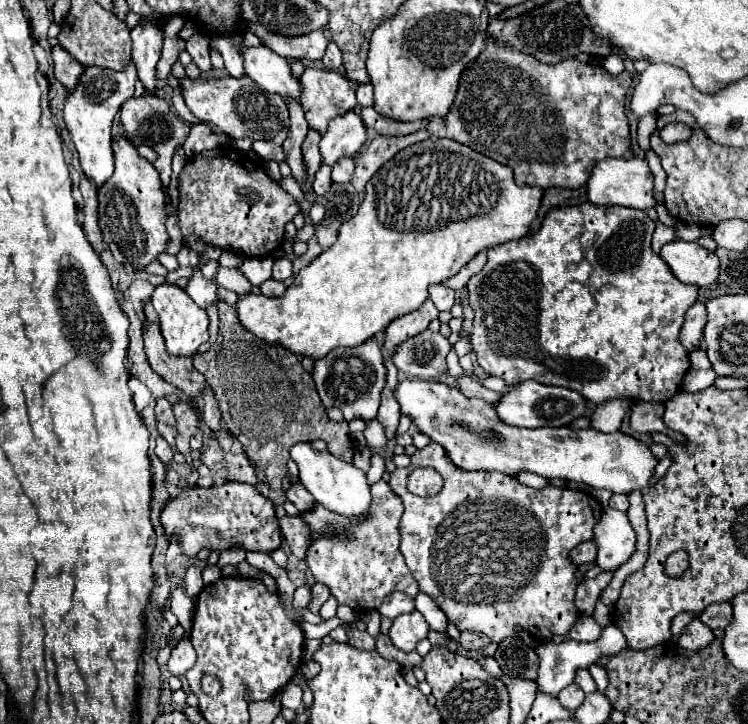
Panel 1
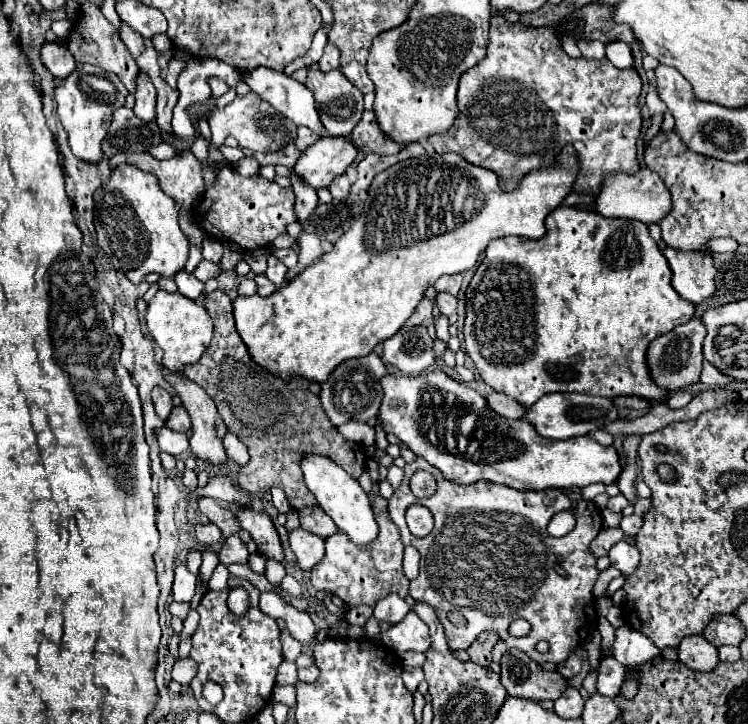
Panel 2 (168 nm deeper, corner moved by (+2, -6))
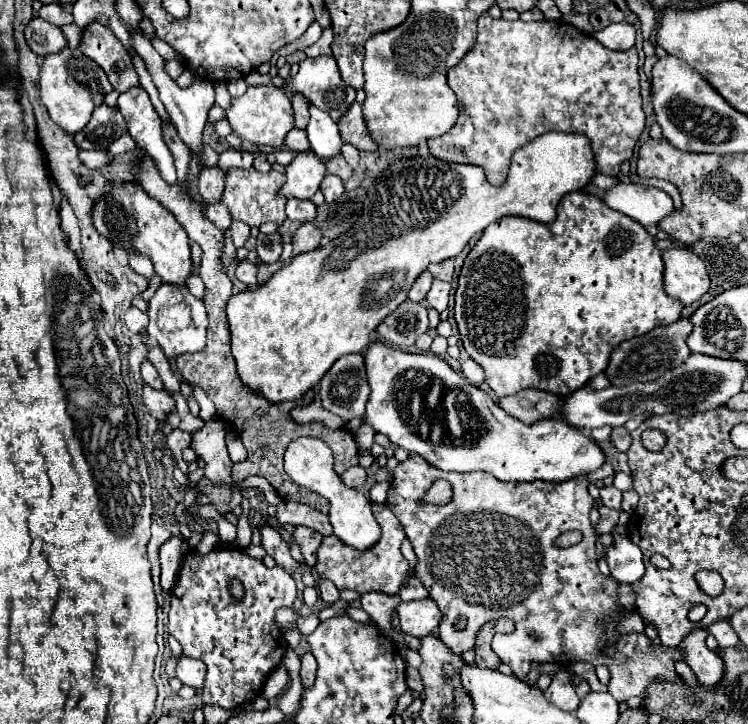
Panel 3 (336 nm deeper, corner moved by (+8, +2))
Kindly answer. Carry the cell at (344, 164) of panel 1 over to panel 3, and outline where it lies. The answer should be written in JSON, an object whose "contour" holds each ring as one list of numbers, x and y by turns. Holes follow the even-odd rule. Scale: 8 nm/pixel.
{"contour":[[326,175,320,183,320,191,322,191,326,203,334,203,344,193,344,183,342,183,342,179,338,179,334,175]]}

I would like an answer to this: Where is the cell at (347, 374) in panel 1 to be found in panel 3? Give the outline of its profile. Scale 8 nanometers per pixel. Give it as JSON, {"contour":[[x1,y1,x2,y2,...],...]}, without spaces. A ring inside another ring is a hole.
{"contour":[[348,355,338,359,328,375,320,381,322,407,334,415,350,421,364,415,364,407,370,395,370,387,364,375,364,357]]}

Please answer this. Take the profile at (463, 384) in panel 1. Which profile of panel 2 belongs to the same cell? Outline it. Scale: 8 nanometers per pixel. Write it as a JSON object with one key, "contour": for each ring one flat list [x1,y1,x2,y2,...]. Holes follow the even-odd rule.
{"contour":[[492,393,492,395,486,397,486,403,488,403,488,407,490,407,492,411,496,411,496,413,502,415,502,417,508,417,508,419,522,419,524,407,522,407,518,401,510,399,508,395]]}

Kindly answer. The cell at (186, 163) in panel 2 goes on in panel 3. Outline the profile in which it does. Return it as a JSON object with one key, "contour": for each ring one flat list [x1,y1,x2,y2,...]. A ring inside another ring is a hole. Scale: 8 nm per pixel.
{"contour":[[80,151,78,157,88,169,100,169,112,163,112,155,108,155,106,151]]}

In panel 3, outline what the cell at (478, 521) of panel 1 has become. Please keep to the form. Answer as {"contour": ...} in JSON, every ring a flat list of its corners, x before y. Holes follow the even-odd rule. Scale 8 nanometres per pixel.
{"contour":[[410,455,404,463,398,463,396,471,394,471,394,481,390,483,390,489,388,489,388,507,392,509,392,513,398,517,400,525,404,527,406,531,406,537,410,539,412,547,414,547,414,553,418,557,418,563,416,563,416,575,420,575,424,587,428,589,430,597,438,603,440,611,444,613,442,617,442,623,440,623,440,639,442,643,454,653,454,655,462,655,464,651,468,649,474,649,474,643,476,643,476,635,480,631,480,627,492,619,500,619,500,617,506,617,506,619,512,619,514,625,516,625,516,631,510,633,510,635,494,635,492,639,492,651,502,659,502,663,510,665,514,675,518,679,526,679,528,675,528,669,530,669,530,663,536,661,536,663,558,663,558,665,572,665,576,661,586,661,590,665,604,665,610,669,610,695,616,699,616,701,626,701,630,697,638,697,644,701,646,697,646,689,654,683,654,681,666,681,666,683,674,683,674,679,678,679,680,675,674,671,674,663,676,661,684,661,682,657,682,649,680,647,664,647,664,645,654,645,644,633,636,633,636,631,630,631,630,633,620,633,618,631,618,623,622,621,624,617,624,609,622,605,618,603,618,587,620,583,616,579,612,579,612,575,604,577,600,571,598,571,598,565,596,565,596,533,590,525,590,519,588,519,588,513,592,509,592,497,588,493,588,479,586,477,576,477,576,479,568,479,568,481,560,483,550,483,542,480,536,480,532,482,502,482,498,481,496,477,488,475,488,473,446,473,446,471,440,471,436,467,432,467,424,457,420,455],[438,479,446,479,450,485,452,485,452,501,446,503,446,505,432,505,432,503,422,503,422,497,426,495,426,491,432,487,434,481],[572,529,578,529,584,533,584,539,578,543,578,545,572,545,568,549,558,549,554,547,554,541,556,537,562,533,562,531,572,531],[458,617,464,617,466,619,466,629,456,629,456,619]]}

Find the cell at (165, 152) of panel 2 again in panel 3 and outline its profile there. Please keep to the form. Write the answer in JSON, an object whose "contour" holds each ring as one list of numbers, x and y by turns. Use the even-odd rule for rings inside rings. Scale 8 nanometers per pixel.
{"contour":[[122,135,120,139,114,141,114,145,108,145,108,155,122,155,132,149,136,149,136,143,128,135]]}

